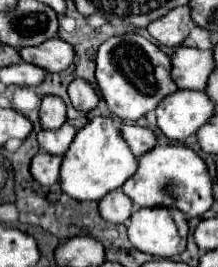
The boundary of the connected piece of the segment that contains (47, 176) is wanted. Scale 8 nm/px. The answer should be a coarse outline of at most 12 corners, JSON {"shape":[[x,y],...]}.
{"shape":[[36,154],[30,174],[42,186],[58,180],[60,158]]}

